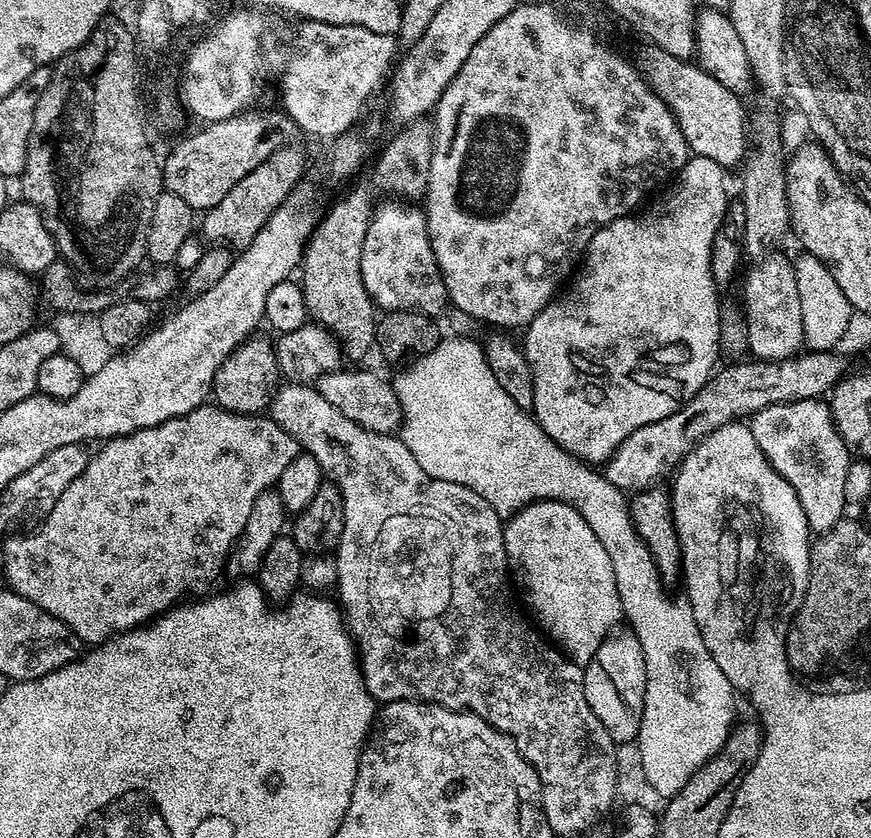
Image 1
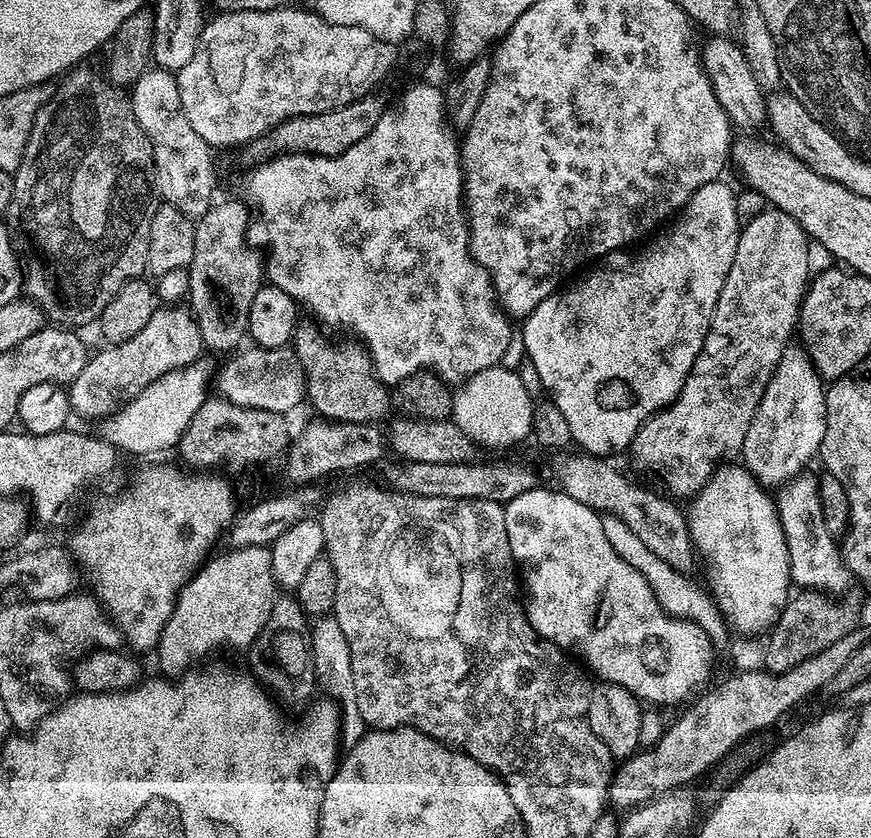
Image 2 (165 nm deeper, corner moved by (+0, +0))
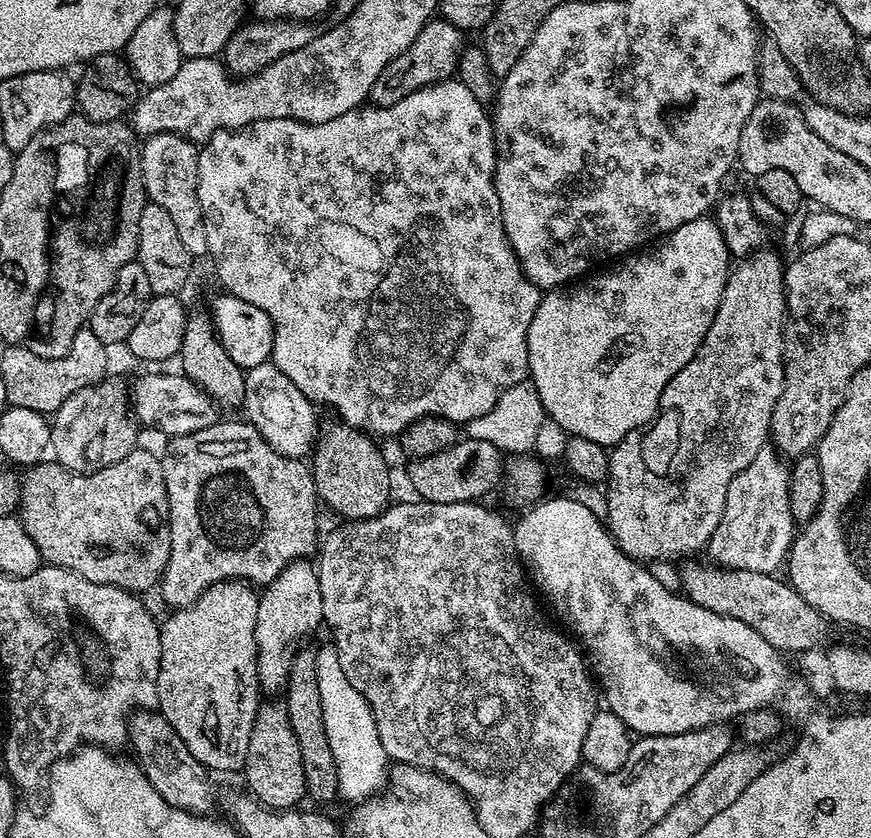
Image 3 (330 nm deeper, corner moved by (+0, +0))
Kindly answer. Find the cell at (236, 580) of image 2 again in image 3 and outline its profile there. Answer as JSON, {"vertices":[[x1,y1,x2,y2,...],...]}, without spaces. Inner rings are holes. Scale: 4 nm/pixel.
{"vertices":[[223,580,206,589,190,606,175,609,172,617,160,624,156,708,178,730,186,750,203,768,216,774,243,769,250,730,262,703,254,642,259,601,253,585]]}

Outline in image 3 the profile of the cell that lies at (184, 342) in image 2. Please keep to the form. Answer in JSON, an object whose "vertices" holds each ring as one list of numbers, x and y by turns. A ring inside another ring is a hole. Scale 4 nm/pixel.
{"vertices":[[105,378,98,384,91,384,70,394,70,398,66,398,62,406,58,406,50,423,51,455,55,463,69,468,71,472,83,474,114,466,114,462,122,462,122,458,133,452,138,444,138,424,130,415,130,388,120,380]]}

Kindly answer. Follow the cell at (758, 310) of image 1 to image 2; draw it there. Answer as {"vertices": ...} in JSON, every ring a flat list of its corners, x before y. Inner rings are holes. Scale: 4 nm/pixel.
{"vertices":[[790,346,766,382,762,402,758,402,750,430,746,430,744,444,738,453,739,459,756,481,765,489,772,490,772,487,775,489,787,484,807,469,804,467,819,453,825,434,825,381,817,374,803,347]]}

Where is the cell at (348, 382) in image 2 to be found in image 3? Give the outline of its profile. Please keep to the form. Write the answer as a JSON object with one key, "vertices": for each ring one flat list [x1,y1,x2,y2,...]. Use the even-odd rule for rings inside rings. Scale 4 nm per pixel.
{"vertices":[[335,422,319,429,314,451,310,456,310,467,312,470,312,480,316,483,316,495,328,508,333,508,338,515,344,516,345,521,365,520,374,518,379,512,383,512,389,507,388,491,392,488,392,480,388,477,388,464,384,461,384,456,380,453,380,448,375,439,366,432,360,432,357,428,352,428,349,424]]}

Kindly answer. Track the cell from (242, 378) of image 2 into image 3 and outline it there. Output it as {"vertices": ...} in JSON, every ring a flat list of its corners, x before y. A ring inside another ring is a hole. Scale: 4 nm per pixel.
{"vertices":[[156,372,153,376,144,376,135,385,134,383,130,388,130,408,134,413,135,419,141,425,144,424,148,428,153,428,156,432,161,432,164,438,171,438,173,436,185,436,191,432,202,430,206,426,217,423,218,413,217,405,213,399,207,395,195,384,188,376,172,372]]}

